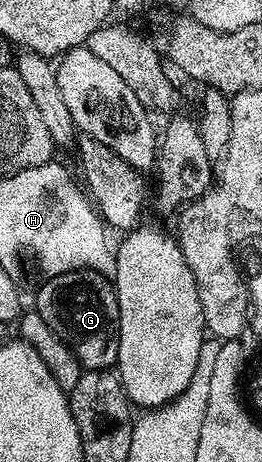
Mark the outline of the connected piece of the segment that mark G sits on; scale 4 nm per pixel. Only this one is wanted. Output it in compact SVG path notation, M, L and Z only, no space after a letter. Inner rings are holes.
M77 269L55 273L45 280L34 297L33 308L40 319L60 335L83 370L114 369L118 363L118 300L111 278L91 269Z

